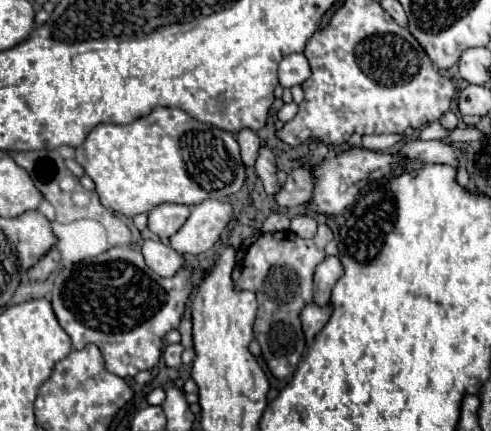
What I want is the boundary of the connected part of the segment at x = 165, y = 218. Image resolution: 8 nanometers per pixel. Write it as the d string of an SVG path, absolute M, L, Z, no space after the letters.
M159 204L149 212L149 230L159 238L171 238L189 218L191 208L183 204Z

